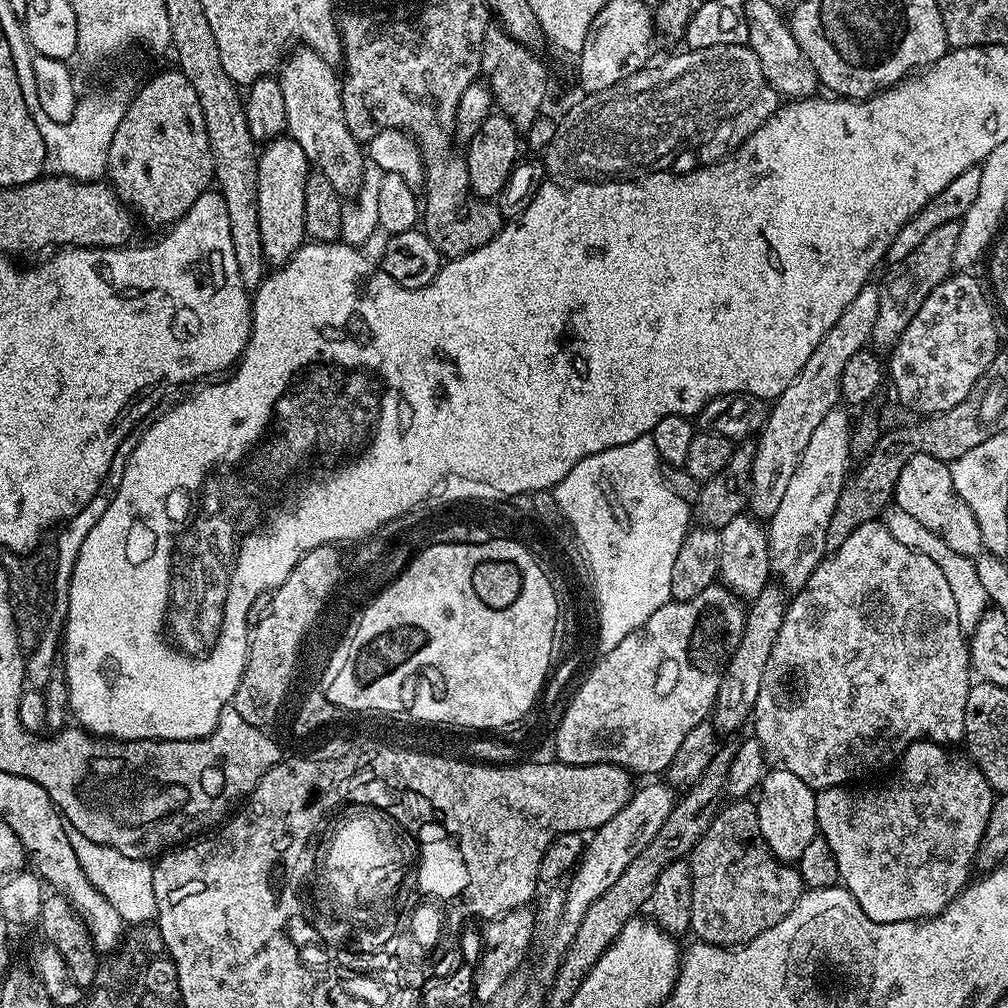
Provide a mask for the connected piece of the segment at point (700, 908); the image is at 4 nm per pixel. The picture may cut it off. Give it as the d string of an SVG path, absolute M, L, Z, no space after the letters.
M748 798L732 800L721 807L706 834L702 834L702 838L692 848L688 869L692 871L691 931L696 932L697 941L706 944L748 944L778 922L782 922L782 918L786 918L786 914L794 910L802 894L799 871L791 863L776 859L776 855L768 849L758 826L755 803Z

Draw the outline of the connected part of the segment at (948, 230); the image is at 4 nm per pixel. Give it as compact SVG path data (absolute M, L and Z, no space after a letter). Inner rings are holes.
M960 221L946 222L927 235L918 247L902 262L891 265L888 273L878 281L878 316L874 321L871 343L877 349L891 350L900 341L902 330L910 324L910 318L918 312L918 306L926 302L930 290L953 275L956 262L956 243L959 240Z

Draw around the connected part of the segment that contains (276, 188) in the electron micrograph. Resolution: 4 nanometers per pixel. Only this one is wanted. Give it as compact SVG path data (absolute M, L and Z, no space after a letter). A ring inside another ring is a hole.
M285 134L267 141L259 149L256 158L256 209L258 210L258 230L262 236L264 259L269 265L285 264L300 245L305 243L304 199L306 198L306 178L310 165L302 146Z

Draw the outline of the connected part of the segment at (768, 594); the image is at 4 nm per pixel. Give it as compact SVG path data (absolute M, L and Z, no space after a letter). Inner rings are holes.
M779 586L764 588L762 594L758 594L758 598L747 605L742 638L732 652L730 662L724 666L722 686L718 686L718 698L710 713L711 723L715 724L717 733L736 732L744 723L749 723L758 702L758 686L762 686L762 670L766 670L766 658L770 658L778 630L782 630L785 607L786 593Z

